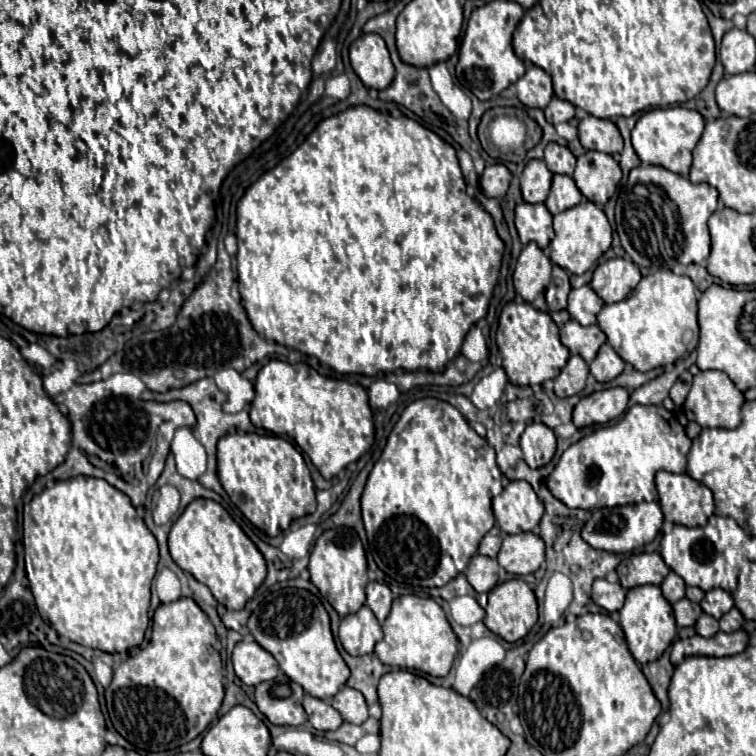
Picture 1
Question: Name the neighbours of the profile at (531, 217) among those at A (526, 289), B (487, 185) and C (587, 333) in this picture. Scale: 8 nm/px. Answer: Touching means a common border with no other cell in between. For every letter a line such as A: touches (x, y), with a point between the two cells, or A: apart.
A: touches (535, 243)
B: apart
C: apart

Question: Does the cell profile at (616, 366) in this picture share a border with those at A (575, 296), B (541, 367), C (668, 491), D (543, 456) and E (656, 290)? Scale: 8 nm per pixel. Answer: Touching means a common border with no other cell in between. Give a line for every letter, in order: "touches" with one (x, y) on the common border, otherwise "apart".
A: apart
B: apart
C: apart
D: apart
E: touches (615, 352)

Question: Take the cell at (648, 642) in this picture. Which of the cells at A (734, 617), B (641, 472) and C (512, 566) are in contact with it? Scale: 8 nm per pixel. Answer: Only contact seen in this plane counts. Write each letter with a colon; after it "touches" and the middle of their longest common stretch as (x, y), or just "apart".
A: apart
B: apart
C: apart

